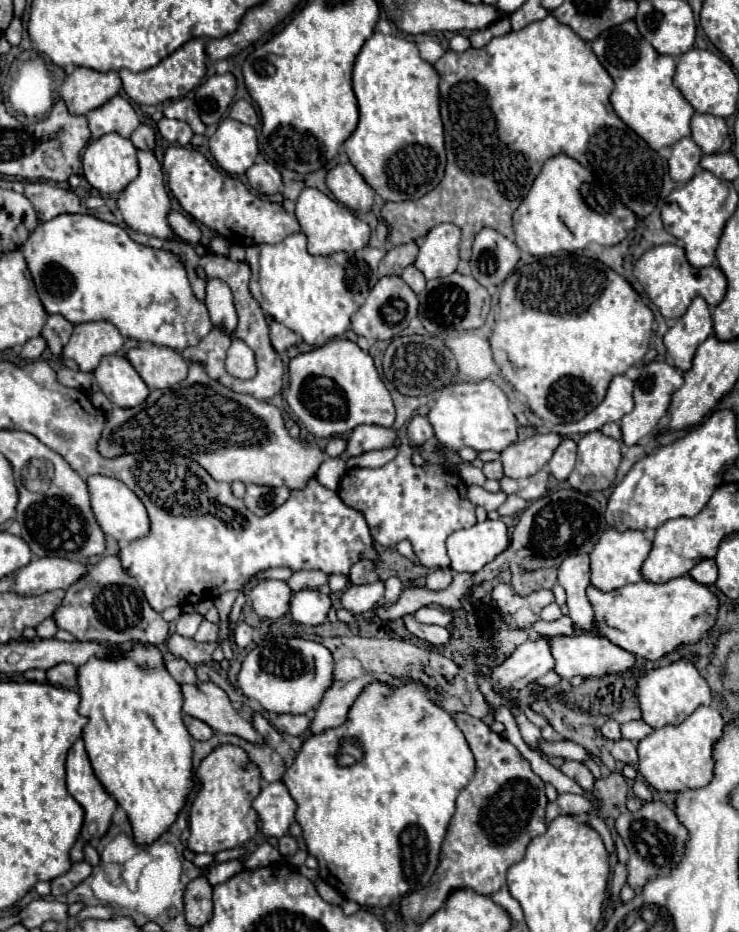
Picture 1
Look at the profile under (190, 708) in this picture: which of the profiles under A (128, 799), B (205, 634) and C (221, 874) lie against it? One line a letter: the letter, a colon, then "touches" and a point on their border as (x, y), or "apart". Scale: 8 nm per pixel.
A: touches (182, 699)
B: apart
C: apart

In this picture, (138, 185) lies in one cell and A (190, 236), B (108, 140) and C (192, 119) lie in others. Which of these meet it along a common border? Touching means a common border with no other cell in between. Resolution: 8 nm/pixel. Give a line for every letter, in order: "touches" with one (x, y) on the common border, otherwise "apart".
A: touches (171, 226)
B: touches (136, 176)
C: apart

